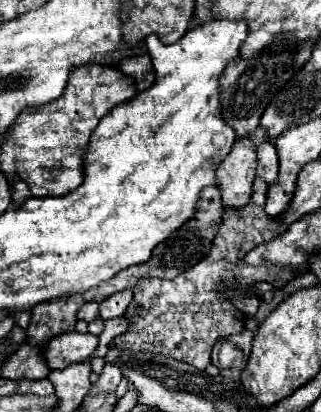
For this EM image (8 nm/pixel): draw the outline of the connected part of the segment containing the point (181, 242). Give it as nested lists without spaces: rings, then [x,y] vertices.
[[[208,187],[200,193],[200,205],[196,207],[196,213],[192,219],[188,219],[178,231],[174,231],[168,239],[164,239],[154,251],[148,263],[144,265],[136,265],[130,271],[126,271],[126,275],[130,273],[134,279],[140,277],[160,277],[160,279],[174,279],[180,273],[188,271],[190,267],[194,267],[198,261],[202,261],[206,257],[206,253],[210,251],[212,239],[216,237],[216,231],[222,223],[222,201],[220,201],[220,191],[216,187]]]

